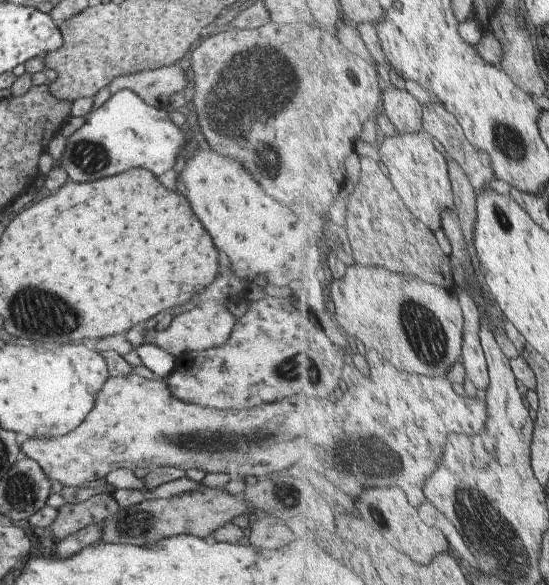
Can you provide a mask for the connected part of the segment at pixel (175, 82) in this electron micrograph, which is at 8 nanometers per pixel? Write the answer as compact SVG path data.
M164 66L118 76L110 83L108 89L111 95L124 89L134 91L148 106L166 109L170 96L180 92L186 84L186 77L178 67Z

